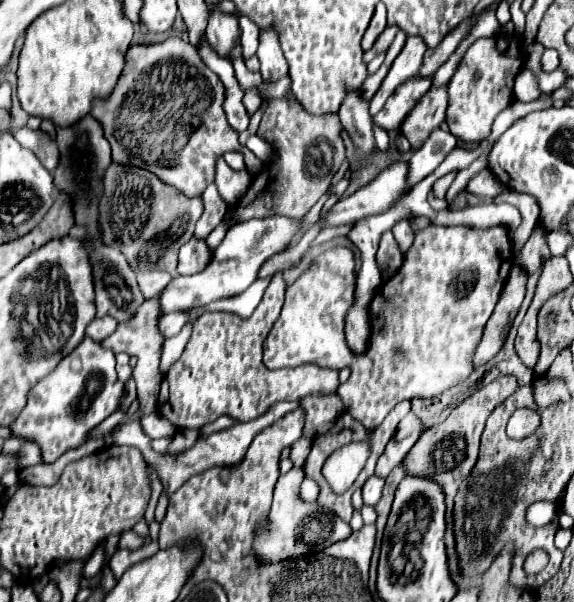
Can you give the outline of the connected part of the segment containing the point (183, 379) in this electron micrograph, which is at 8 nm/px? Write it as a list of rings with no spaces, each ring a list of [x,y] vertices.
[[[276,273],[252,317],[240,319],[232,313],[202,313],[194,321],[190,341],[178,361],[166,371],[158,395],[158,409],[170,423],[176,427],[204,427],[220,415],[230,415],[234,421],[252,421],[278,401],[298,401],[312,393],[336,393],[338,371],[334,369],[312,363],[276,371],[264,367],[262,343],[270,331],[270,321],[276,321],[282,311],[284,291],[282,273]]]

